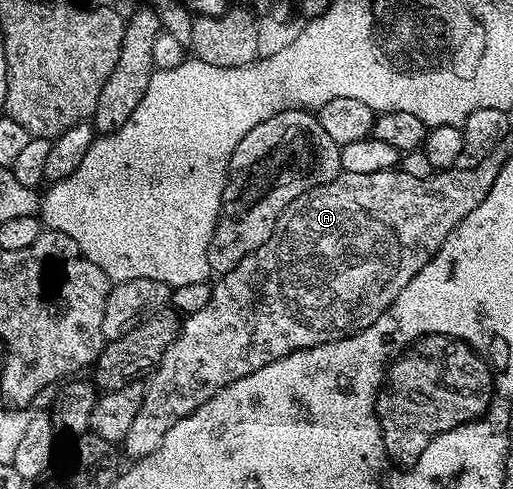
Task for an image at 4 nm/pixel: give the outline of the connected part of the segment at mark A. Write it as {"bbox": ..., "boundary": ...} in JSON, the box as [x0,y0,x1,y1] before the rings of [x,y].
{"bbox":[122,170,447,462],"boundary":[[[391,170],[370,174],[352,174],[341,171],[340,175],[335,176],[330,182],[306,190],[298,198],[294,198],[294,202],[285,206],[280,217],[276,219],[276,225],[270,238],[266,238],[266,242],[262,242],[262,246],[258,246],[258,250],[254,250],[249,256],[242,258],[242,262],[238,262],[238,266],[234,266],[234,270],[223,273],[217,279],[220,281],[212,284],[209,302],[197,313],[190,313],[183,317],[176,341],[170,346],[170,350],[166,350],[160,363],[147,377],[149,380],[148,385],[144,388],[144,400],[142,396],[134,414],[134,426],[130,426],[130,430],[122,442],[122,452],[129,456],[129,461],[135,462],[146,458],[148,453],[159,444],[160,439],[166,434],[166,430],[170,430],[170,426],[174,426],[174,422],[178,422],[184,416],[189,416],[199,404],[204,404],[215,392],[221,392],[226,386],[230,386],[230,382],[234,382],[238,378],[246,378],[246,374],[254,374],[254,370],[262,370],[262,366],[266,366],[286,354],[296,352],[299,348],[312,348],[315,344],[324,344],[328,340],[341,340],[344,336],[352,336],[356,332],[362,331],[363,328],[368,328],[392,305],[394,298],[398,298],[398,294],[402,294],[406,282],[410,282],[410,278],[414,278],[418,274],[418,270],[422,270],[422,266],[426,266],[428,259],[439,250],[447,237],[444,232],[440,232],[440,228],[436,228],[436,224],[432,224],[432,184],[420,184],[424,178],[423,175],[411,175],[408,172],[400,171]]]}

